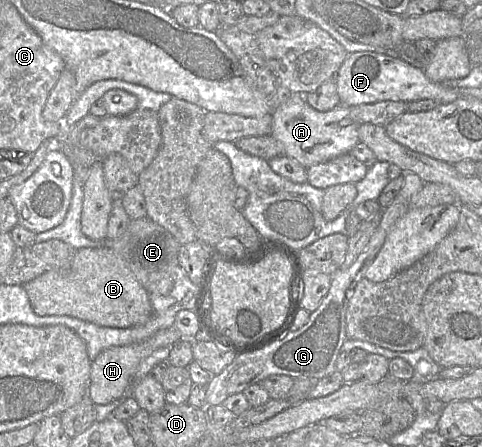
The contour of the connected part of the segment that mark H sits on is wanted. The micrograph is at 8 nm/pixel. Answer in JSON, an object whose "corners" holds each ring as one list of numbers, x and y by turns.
{"corners":[[174,328,160,329,152,336,126,346,113,346,100,352,91,362,88,397,97,405,108,404,120,398,133,384,133,377,140,362,162,347,171,347,181,339,180,333]]}

